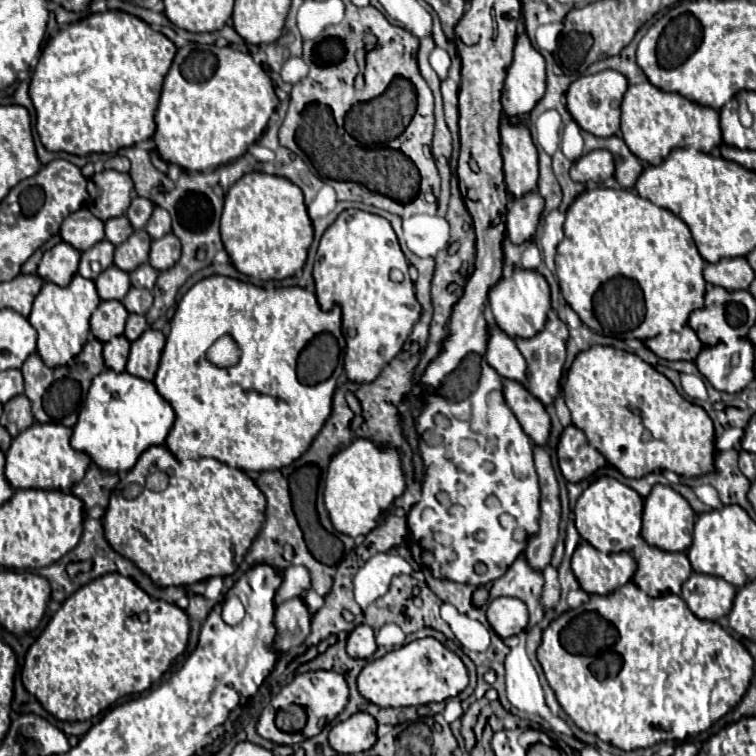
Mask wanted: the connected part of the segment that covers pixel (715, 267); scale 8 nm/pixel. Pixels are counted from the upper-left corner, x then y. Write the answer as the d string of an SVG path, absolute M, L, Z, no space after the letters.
M725 257L717 263L705 265L705 281L725 289L747 289L755 277L755 271L745 257Z

